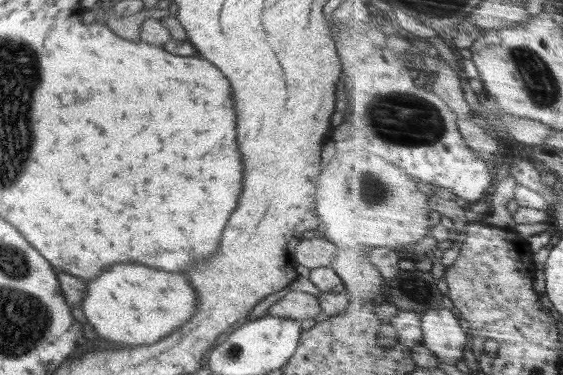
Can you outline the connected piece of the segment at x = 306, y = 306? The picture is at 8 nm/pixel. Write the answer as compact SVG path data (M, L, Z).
M291 290L268 309L266 316L284 317L301 322L316 319L321 313L318 297L307 292Z

